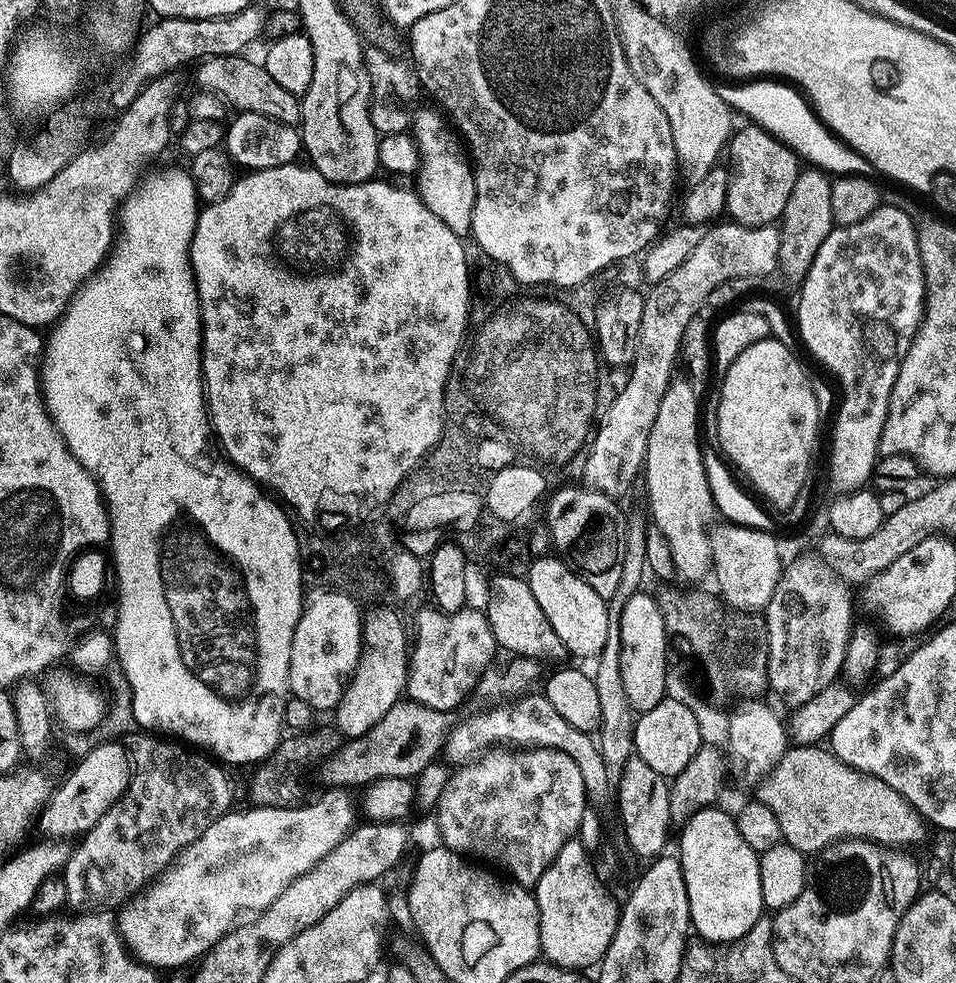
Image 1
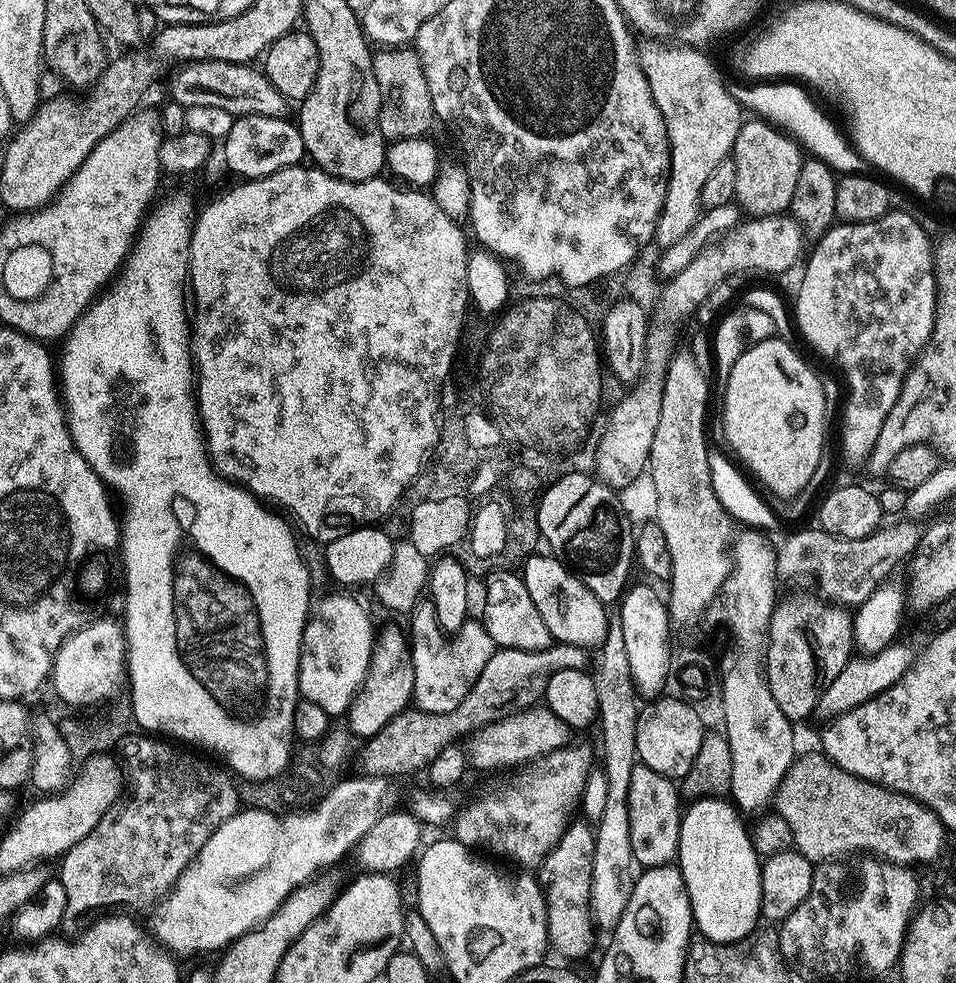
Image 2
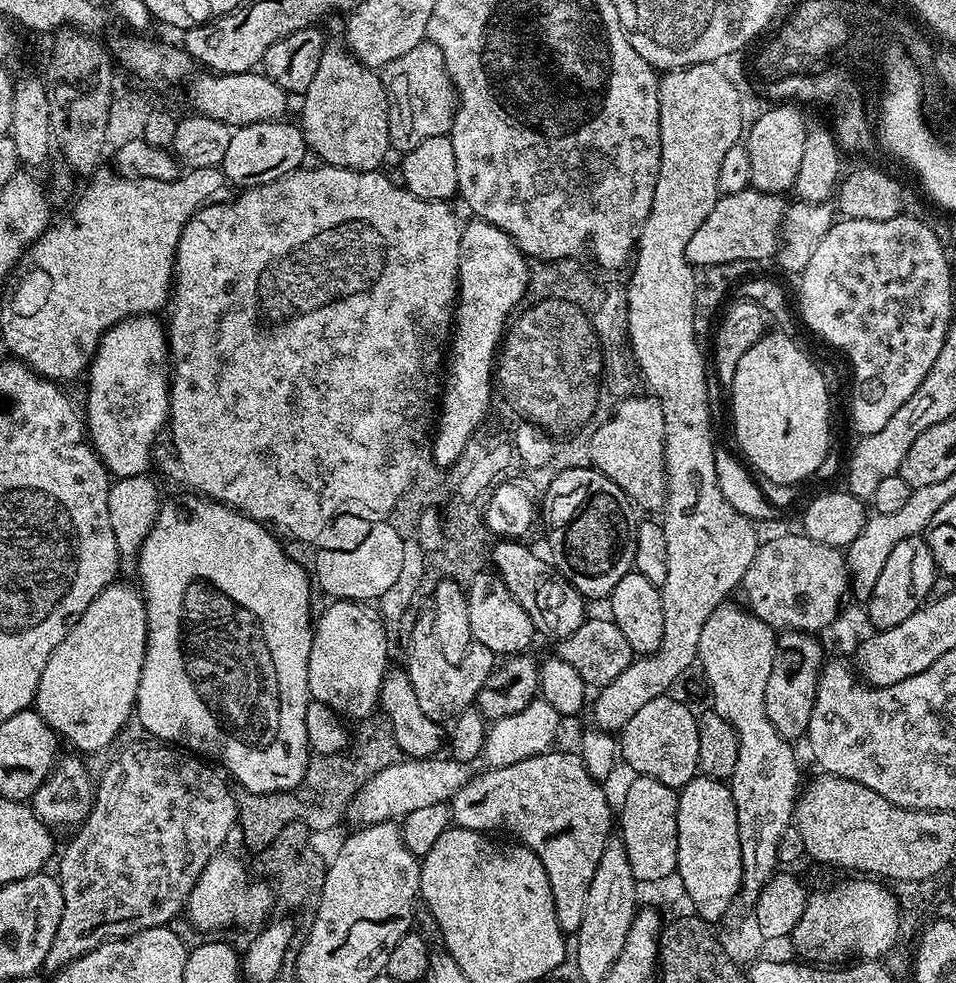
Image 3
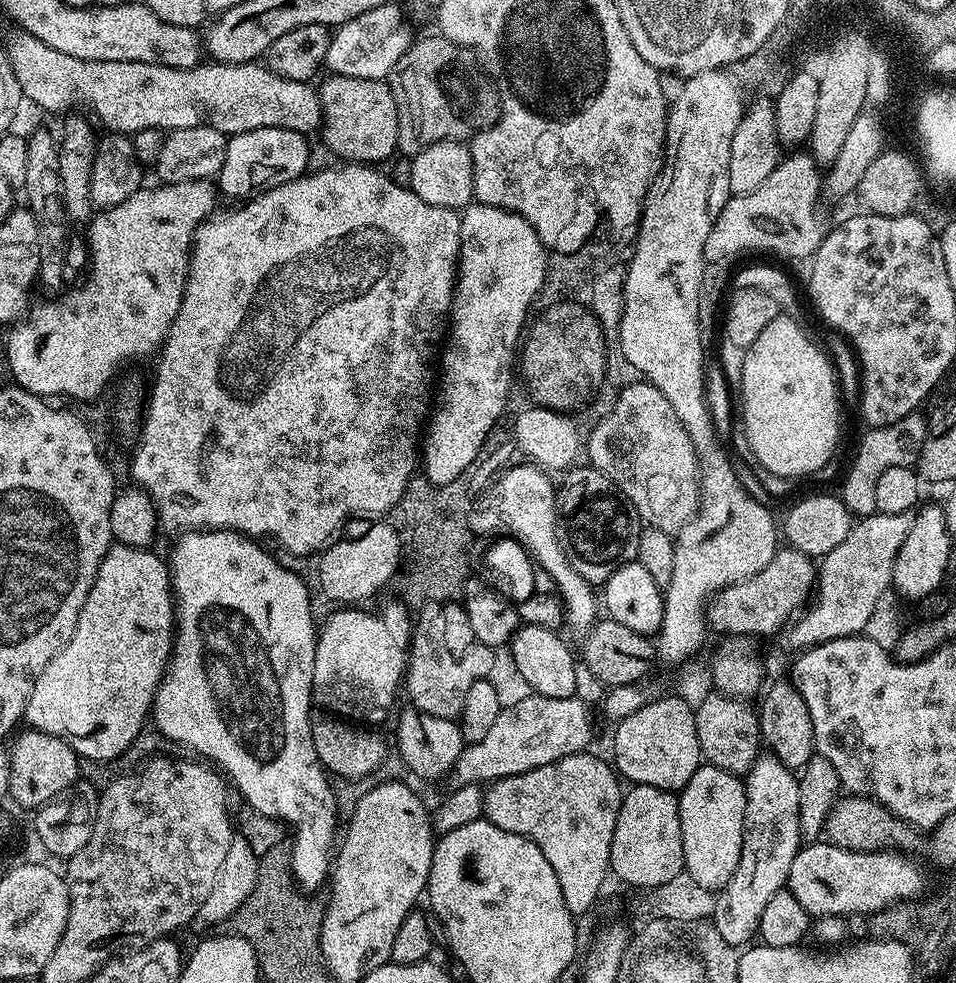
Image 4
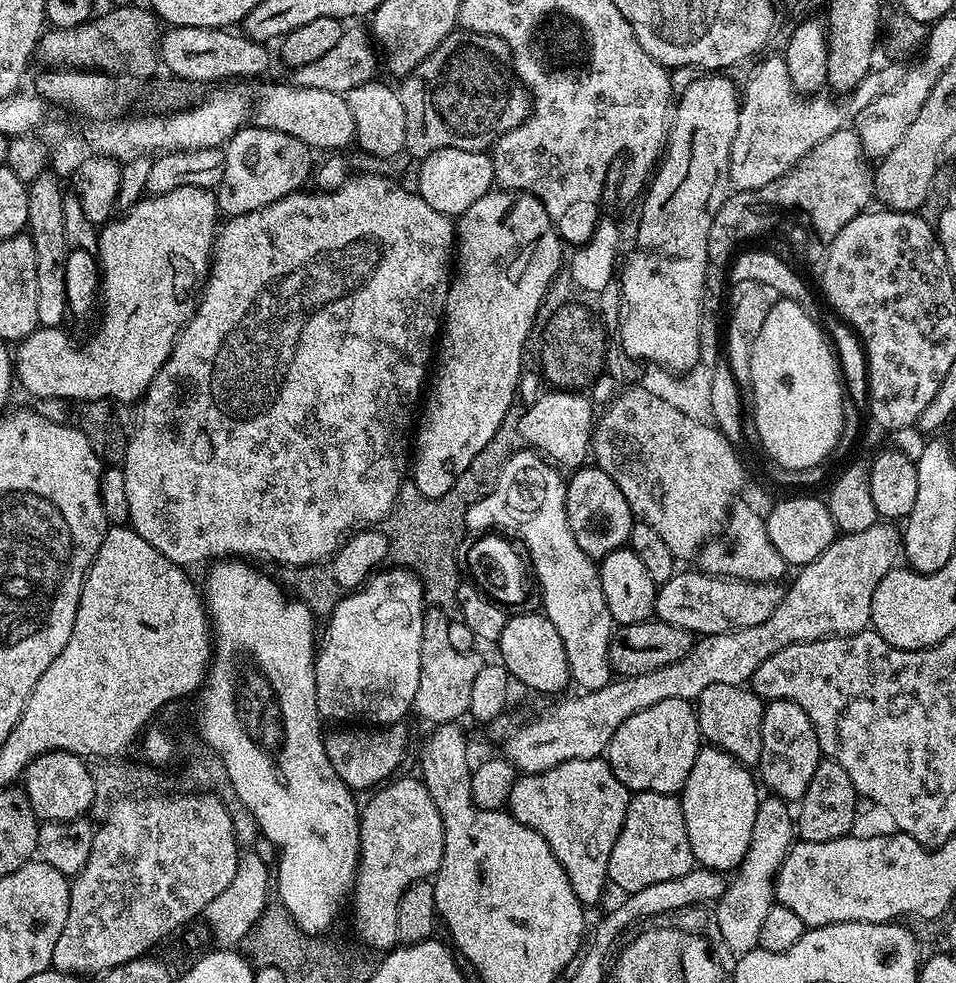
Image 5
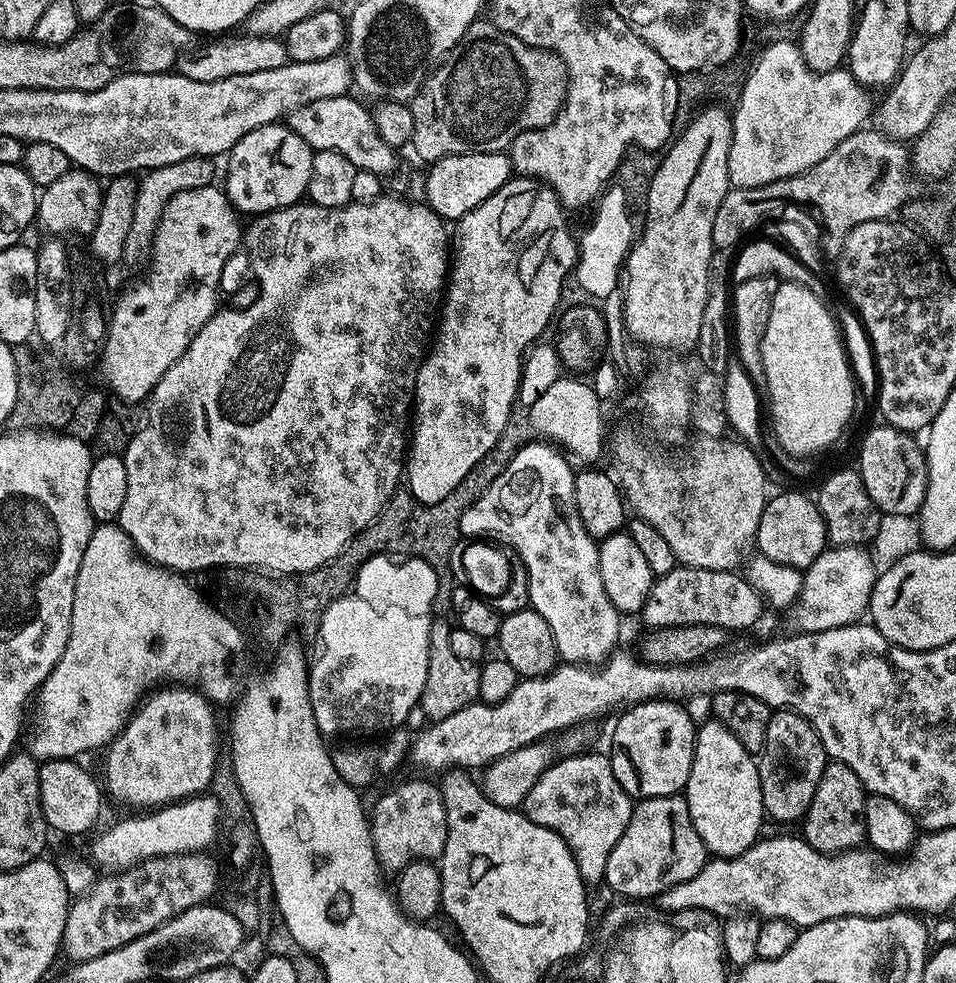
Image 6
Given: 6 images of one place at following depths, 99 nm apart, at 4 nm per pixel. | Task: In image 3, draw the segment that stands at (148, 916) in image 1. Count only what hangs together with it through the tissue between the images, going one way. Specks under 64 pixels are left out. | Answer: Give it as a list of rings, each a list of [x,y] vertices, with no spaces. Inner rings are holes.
[[[401,758],[396,764],[386,766],[370,778],[361,789],[358,790],[352,803],[348,807],[347,819],[357,820],[357,825],[381,824],[383,820],[395,821],[397,818],[409,816],[414,810],[422,810],[422,806],[434,806],[435,804],[448,804],[452,796],[466,786],[468,779],[474,775],[472,764],[464,764],[460,760],[451,758]],[[217,854],[212,857],[188,896],[187,919],[191,920],[201,933],[216,932],[219,928],[232,928],[235,924],[252,924],[260,919],[263,921],[263,916],[272,908],[272,902],[274,906],[273,889],[263,879],[253,878],[250,872],[248,877],[242,861],[224,855]]]

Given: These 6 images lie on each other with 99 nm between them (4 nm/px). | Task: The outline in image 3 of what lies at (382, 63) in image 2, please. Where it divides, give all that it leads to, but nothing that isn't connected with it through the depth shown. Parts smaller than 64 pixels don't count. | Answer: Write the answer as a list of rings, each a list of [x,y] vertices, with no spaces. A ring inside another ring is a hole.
[[[427,38],[414,50],[394,58],[382,69],[384,91],[388,94],[388,143],[397,153],[403,154],[422,146],[426,138],[448,136],[452,130],[458,97],[446,68],[442,50]]]

